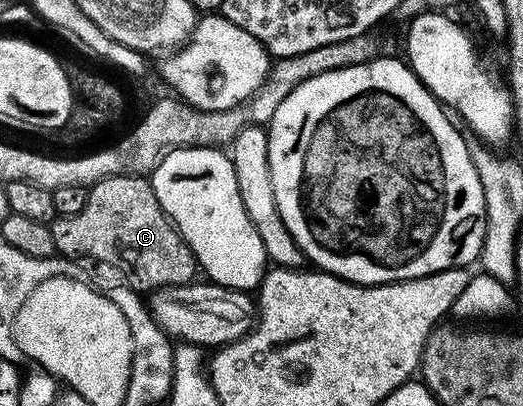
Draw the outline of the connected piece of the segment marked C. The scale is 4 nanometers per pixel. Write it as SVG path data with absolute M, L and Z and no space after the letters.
M112 174L110 178L93 183L88 192L87 204L83 204L83 209L75 212L75 216L58 216L48 223L60 257L94 258L105 266L114 266L131 289L138 292L187 286L198 277L197 258L163 212L148 177Z

